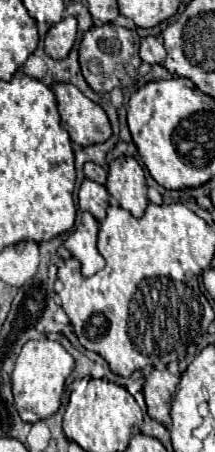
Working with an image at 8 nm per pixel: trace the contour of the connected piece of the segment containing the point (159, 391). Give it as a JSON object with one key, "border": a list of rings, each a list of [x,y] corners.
{"border":[[[153,369],[151,374],[145,376],[143,396],[145,396],[147,414],[153,420],[161,422],[163,426],[169,426],[171,422],[169,406],[177,384],[179,384],[179,376],[173,376],[167,370]]]}

